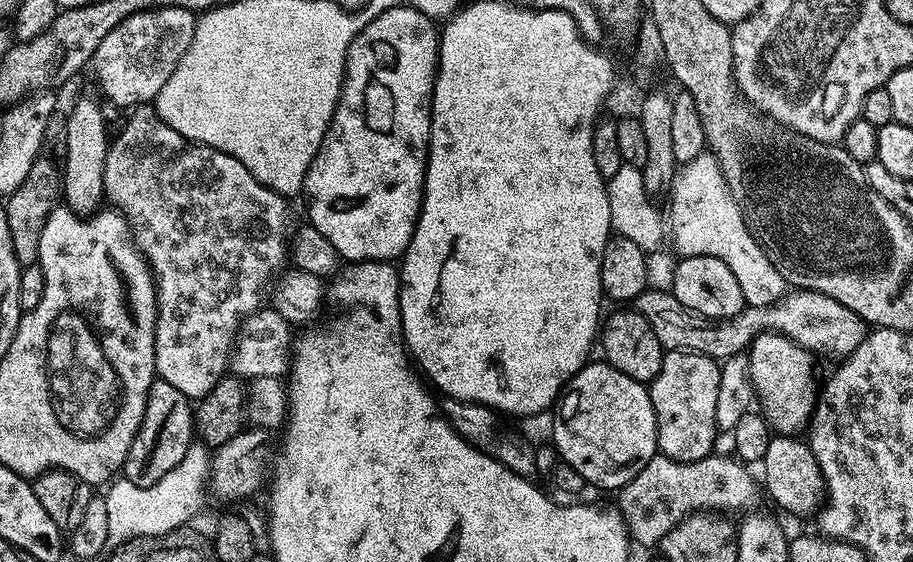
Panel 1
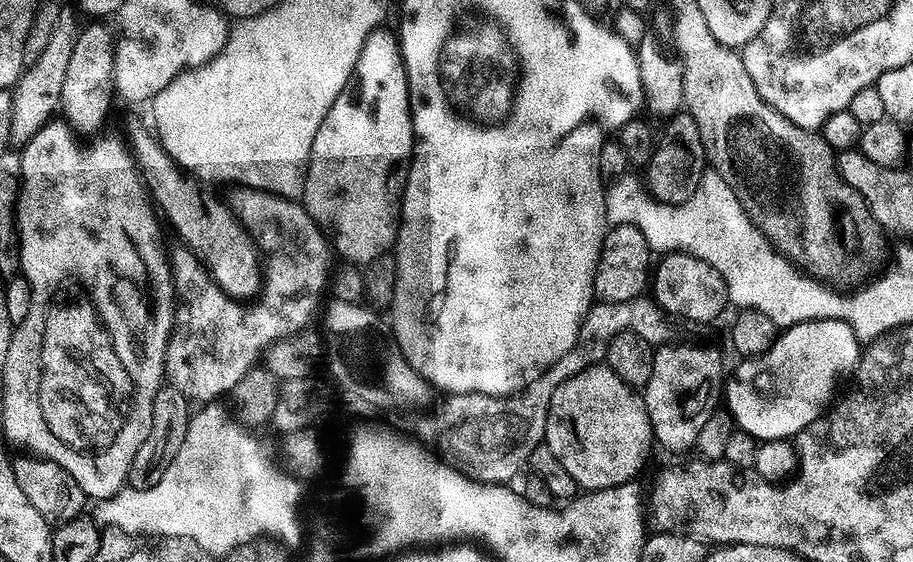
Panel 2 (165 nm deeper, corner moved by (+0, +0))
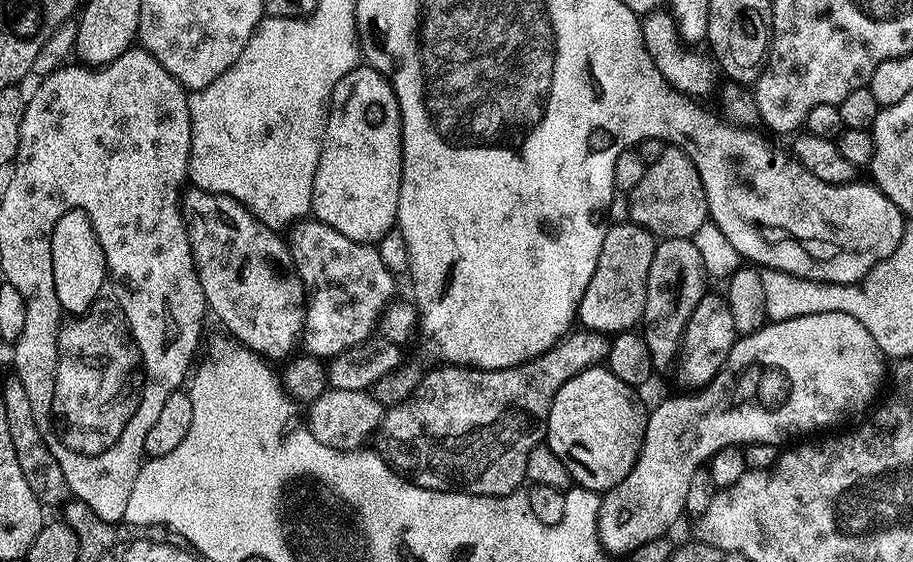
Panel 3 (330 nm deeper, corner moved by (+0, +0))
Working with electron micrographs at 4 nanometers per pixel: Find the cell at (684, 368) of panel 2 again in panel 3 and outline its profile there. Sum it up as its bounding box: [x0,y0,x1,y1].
[674,294,738,390]

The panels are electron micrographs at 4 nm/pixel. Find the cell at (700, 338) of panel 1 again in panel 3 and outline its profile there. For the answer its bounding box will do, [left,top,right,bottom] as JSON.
[374,327,609,496]

